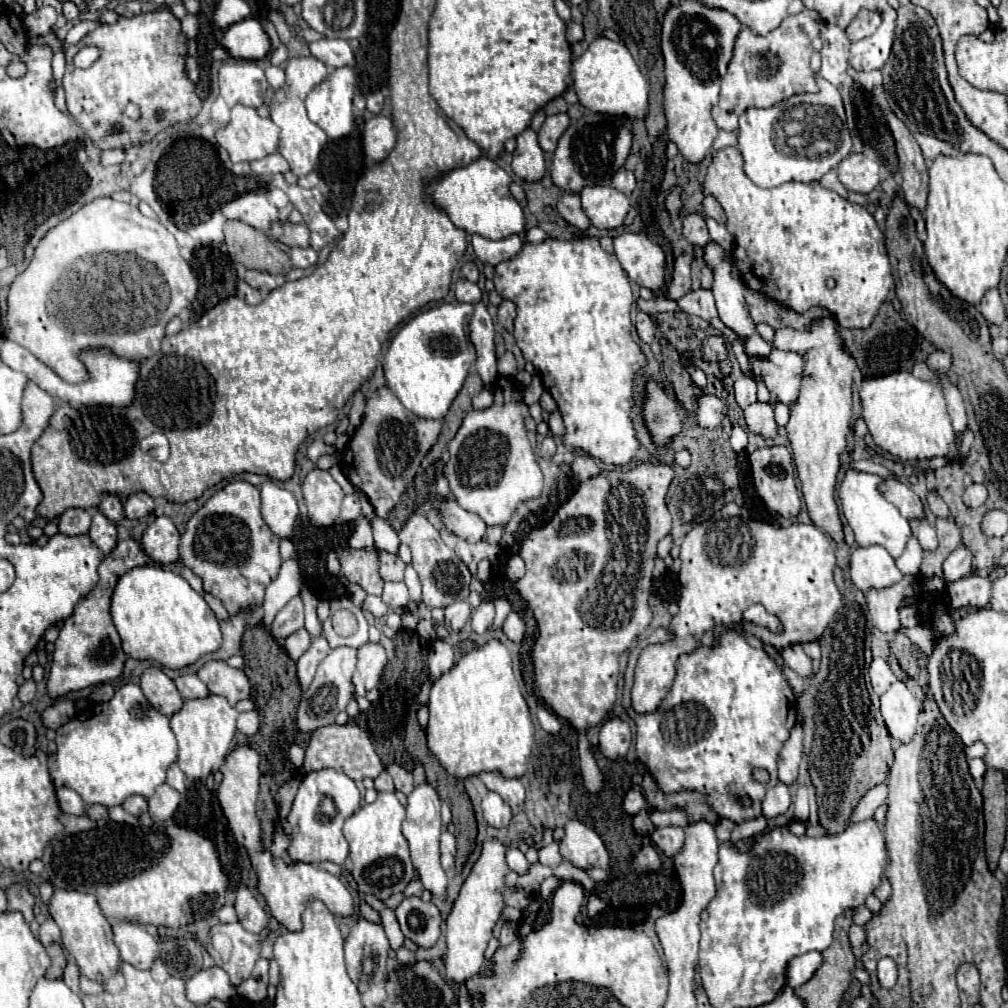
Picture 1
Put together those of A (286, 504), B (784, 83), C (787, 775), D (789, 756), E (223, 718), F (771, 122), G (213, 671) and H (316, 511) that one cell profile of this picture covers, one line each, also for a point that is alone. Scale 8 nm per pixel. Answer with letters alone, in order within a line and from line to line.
A
B
C D
E
F
G
H

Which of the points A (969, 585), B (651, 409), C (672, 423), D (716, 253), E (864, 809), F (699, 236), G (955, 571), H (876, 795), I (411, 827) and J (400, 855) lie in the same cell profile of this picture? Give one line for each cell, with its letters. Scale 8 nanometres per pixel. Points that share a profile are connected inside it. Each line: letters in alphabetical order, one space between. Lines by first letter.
A
B C
D
E H
F
G
I
J

